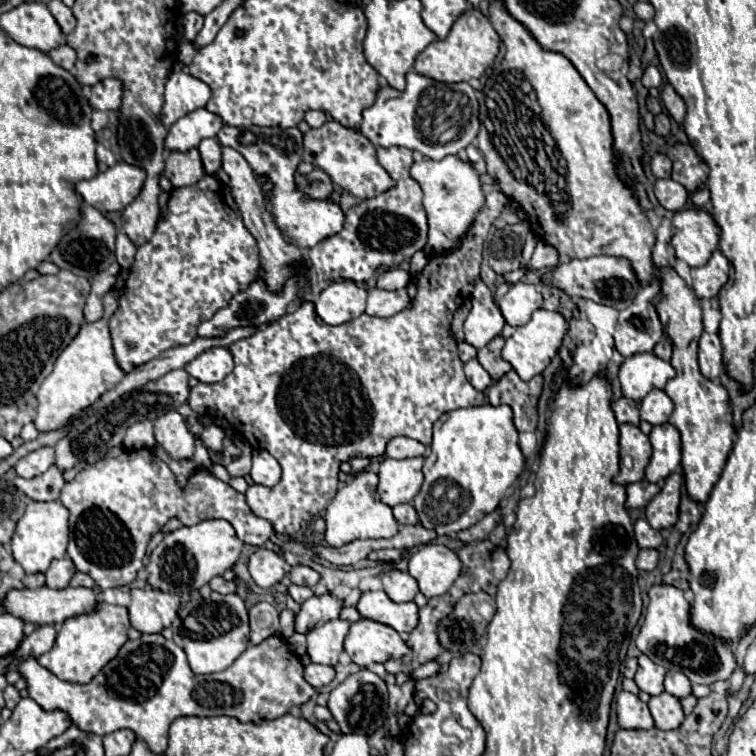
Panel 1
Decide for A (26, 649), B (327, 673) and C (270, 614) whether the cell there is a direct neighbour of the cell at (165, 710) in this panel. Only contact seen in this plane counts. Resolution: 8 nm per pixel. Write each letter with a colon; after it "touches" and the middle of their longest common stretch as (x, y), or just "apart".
A: touches (27, 656)
B: touches (307, 681)
C: touches (264, 639)

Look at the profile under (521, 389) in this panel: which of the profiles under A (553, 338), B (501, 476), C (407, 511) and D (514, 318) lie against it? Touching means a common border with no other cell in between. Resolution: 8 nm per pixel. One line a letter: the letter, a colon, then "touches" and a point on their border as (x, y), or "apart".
A: touches (524, 379)
B: touches (511, 409)
C: apart
D: apart

